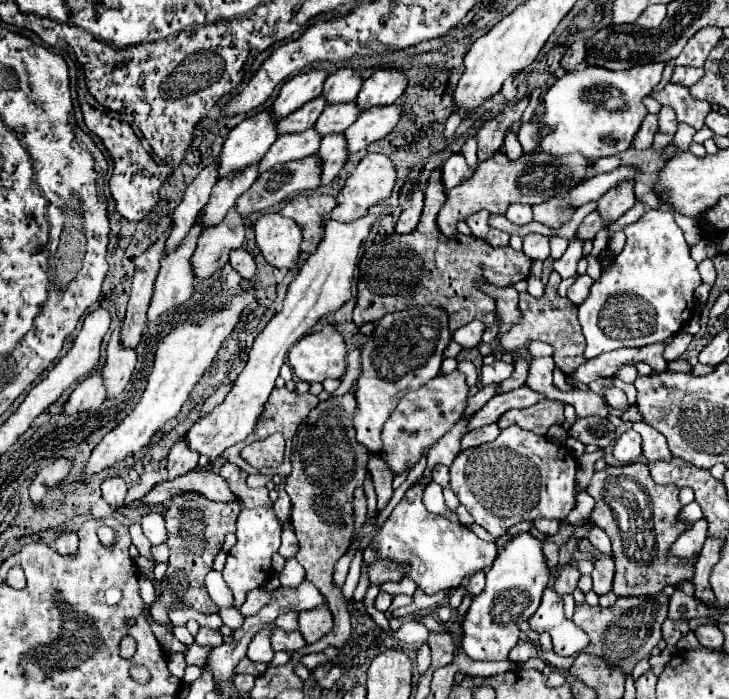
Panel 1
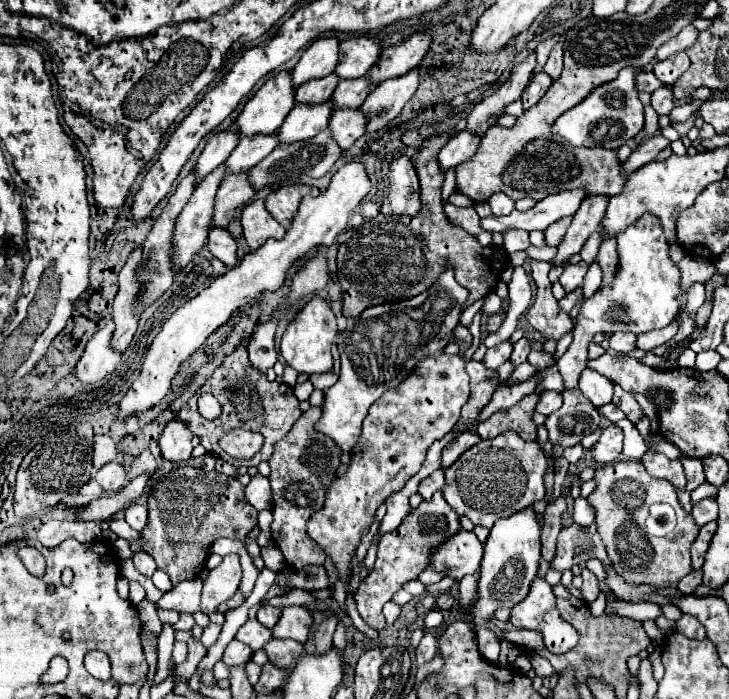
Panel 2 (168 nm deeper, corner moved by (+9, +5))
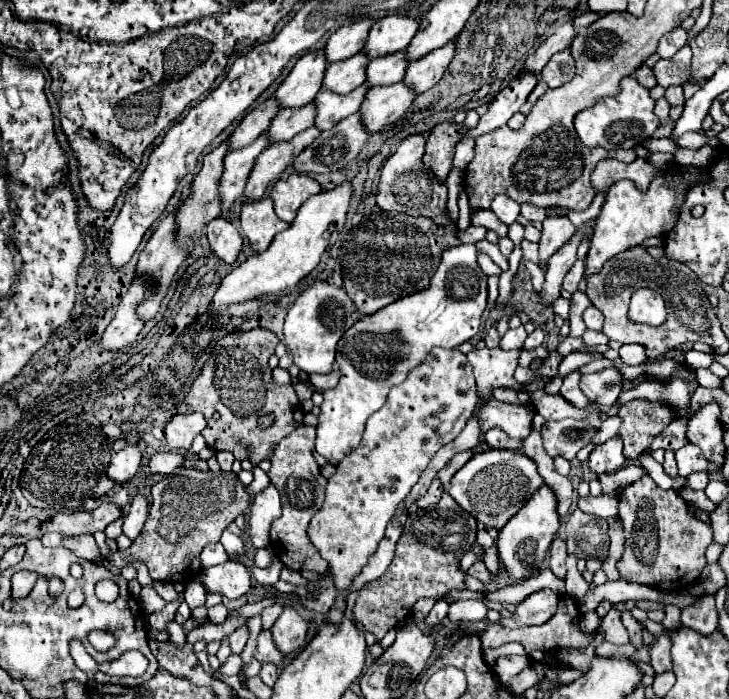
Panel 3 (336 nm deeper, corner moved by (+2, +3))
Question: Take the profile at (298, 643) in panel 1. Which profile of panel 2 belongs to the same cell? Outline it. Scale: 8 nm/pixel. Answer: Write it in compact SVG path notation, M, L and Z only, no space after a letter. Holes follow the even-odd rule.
M247 620L235 634L235 638L243 644L247 644L253 652L261 650L269 640L271 640L271 630L261 626L257 620Z

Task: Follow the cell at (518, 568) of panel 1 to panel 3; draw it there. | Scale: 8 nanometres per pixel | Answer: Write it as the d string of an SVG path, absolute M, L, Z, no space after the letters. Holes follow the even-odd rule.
M544 486L544 490L538 490L532 496L532 502L528 502L528 506L520 510L520 514L512 516L506 522L506 526L498 532L496 546L502 570L512 582L522 582L540 570L540 564L558 532L558 526L560 526L560 516L556 512L556 498L548 486Z

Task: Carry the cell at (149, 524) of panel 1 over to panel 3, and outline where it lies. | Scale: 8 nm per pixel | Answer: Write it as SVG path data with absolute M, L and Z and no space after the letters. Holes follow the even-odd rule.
M134 496L132 504L130 504L130 512L128 516L124 516L124 534L130 540L136 540L148 520L148 500L144 496Z

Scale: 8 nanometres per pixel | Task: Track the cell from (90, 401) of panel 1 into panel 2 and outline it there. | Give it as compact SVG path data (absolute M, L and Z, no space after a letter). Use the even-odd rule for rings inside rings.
M109 320L85 346L85 352L75 368L79 380L85 382L99 382L109 376L121 360L121 354L111 346L113 338L113 320Z

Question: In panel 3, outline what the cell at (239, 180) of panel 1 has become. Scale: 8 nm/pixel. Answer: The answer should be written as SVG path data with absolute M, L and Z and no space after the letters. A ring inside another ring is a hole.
M312 104L300 108L300 110L282 110L276 114L276 118L272 120L270 128L268 128L268 142L276 144L276 142L286 142L292 140L296 134L300 134L302 130L312 126L312 116L316 112L312 110Z

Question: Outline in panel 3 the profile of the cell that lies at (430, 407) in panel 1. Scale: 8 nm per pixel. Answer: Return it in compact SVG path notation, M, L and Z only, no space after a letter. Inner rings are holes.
M436 348L430 350L426 362L422 366L416 366L412 374L406 378L404 384L394 386L380 410L376 410L368 422L366 432L356 450L352 450L340 464L336 474L328 480L326 486L326 500L322 508L314 514L308 526L308 538L318 548L320 556L328 560L330 572L334 578L334 586L338 590L334 606L326 612L326 620L332 624L340 624L348 600L348 590L354 582L354 578L360 574L360 570L366 566L368 558L376 552L378 542L384 538L384 530L388 520L392 518L396 506L408 496L408 490L418 482L422 470L428 466L432 456L448 442L452 442L462 428L466 426L468 418L472 416L476 408L476 382L472 376L472 366L468 364L468 358L452 348Z

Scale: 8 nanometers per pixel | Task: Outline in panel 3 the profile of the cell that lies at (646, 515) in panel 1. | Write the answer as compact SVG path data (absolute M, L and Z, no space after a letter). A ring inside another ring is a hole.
M648 474L628 484L618 494L618 518L624 526L624 554L616 568L628 582L658 590L674 590L696 580L704 566L704 552L712 542L712 528L686 512L686 502L676 490L662 490Z

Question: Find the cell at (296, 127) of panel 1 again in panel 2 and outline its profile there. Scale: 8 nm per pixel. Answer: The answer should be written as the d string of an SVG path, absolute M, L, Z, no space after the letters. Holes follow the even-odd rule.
M331 72L325 78L317 78L317 80L309 80L309 82L301 84L297 88L297 94L295 94L297 104L321 104L321 102L327 102L329 96L333 94L333 90L337 88L339 80L341 78L335 72Z

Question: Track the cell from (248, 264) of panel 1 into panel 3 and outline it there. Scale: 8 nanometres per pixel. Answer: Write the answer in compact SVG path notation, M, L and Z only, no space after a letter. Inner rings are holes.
M216 218L206 230L210 248L214 250L216 256L220 256L226 264L234 264L240 250L242 250L242 236L238 230L224 218Z

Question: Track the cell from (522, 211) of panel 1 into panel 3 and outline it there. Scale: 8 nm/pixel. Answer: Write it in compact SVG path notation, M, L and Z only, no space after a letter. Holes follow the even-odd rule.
M496 196L492 202L492 212L496 214L498 220L502 220L504 224L510 226L520 214L520 204L508 196Z

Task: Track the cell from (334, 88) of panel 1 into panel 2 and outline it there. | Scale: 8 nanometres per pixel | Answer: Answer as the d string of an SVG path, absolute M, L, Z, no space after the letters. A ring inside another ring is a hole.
M355 36L341 42L339 64L335 72L339 74L339 78L365 76L367 70L379 60L381 46L383 44L371 36Z

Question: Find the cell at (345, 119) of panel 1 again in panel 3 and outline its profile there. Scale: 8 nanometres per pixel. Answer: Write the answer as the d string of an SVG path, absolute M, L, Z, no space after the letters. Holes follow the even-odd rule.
M404 52L390 54L384 58L374 58L374 60L370 60L370 64L366 68L366 84L370 88L396 84L404 78L406 66L408 66L408 62L404 62Z

